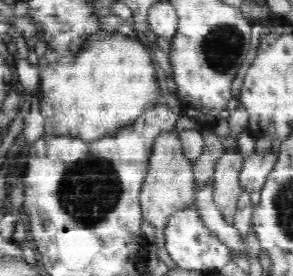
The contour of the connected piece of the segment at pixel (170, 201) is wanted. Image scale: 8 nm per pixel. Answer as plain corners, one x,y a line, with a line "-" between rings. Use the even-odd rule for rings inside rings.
178,132
161,133
153,144
148,171
139,195
143,219
155,229
165,229
177,211
189,209
196,203
196,191
192,161
183,153

